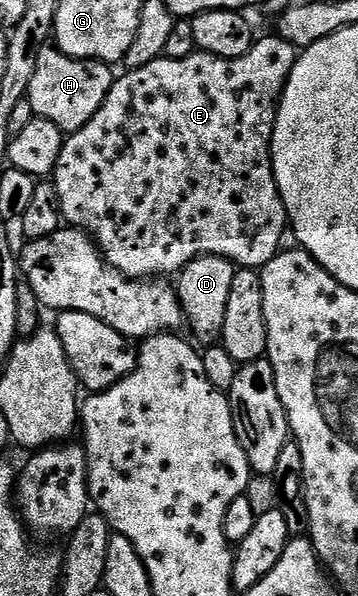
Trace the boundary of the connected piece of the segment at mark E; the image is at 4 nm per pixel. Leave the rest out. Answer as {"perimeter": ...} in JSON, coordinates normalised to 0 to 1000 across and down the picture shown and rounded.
{"perimeter":[[[774,55],[746,65],[712,64],[704,82],[682,96],[617,99],[601,92],[545,89],[511,99],[461,96],[425,102],[377,119],[332,124],[291,176],[221,220],[204,221],[176,238],[162,275],[151,279],[145,305],[168,331],[176,369],[198,383],[237,388],[263,403],[299,441],[310,441],[338,461],[358,468],[416,468],[422,465],[486,465],[500,455],[561,428],[612,428],[642,436],[668,450],[729,451],[782,419],[782,398],[804,384],[799,346],[777,322],[765,273],[754,268],[754,238],[765,228],[765,205],[777,195],[777,173],[788,168],[788,151],[799,148],[799,131],[821,106],[810,101],[818,77]]]}

